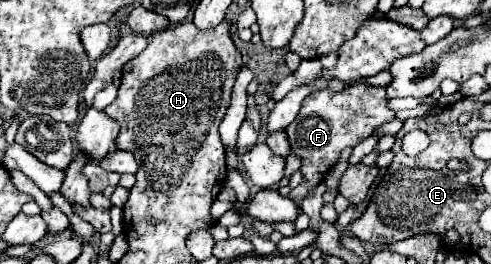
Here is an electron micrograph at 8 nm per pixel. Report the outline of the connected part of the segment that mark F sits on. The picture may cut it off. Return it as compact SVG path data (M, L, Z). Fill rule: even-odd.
M354 84L354 86L348 86L348 88L346 88L344 92L340 92L340 94L330 92L330 90L320 90L320 92L308 94L308 96L304 98L304 104L302 104L302 108L300 108L300 112L298 112L298 116L296 116L296 120L294 120L292 124L288 124L288 128L286 128L286 138L288 138L288 142L290 142L290 152L292 152L294 156L300 156L300 160L302 160L302 166L300 166L302 184L300 184L298 188L291 189L290 194L288 194L288 198L294 200L298 208L302 206L302 200L304 200L304 198L312 192L312 188L316 186L316 174L328 172L328 170L336 164L336 160L338 160L342 148L346 148L346 146L352 146L352 148L354 148L358 142L362 142L364 138L368 138L374 128L378 128L380 124L390 122L390 120L394 118L394 112L388 110L388 106L386 106L386 104L388 104L388 98L386 98L386 90L384 90L384 88L374 88L374 86L368 86L368 84ZM354 86L362 86L362 100L360 100L360 102L358 102L358 100L352 102L352 100L348 98L348 90L354 88Z

